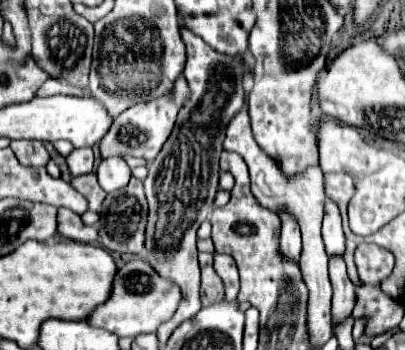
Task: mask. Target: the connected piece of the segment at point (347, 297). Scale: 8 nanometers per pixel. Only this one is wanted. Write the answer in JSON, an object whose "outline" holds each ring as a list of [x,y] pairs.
{"outline":[[[329,258],[329,276],[333,284],[333,322],[341,322],[355,306],[353,282],[347,276],[343,258]]]}

